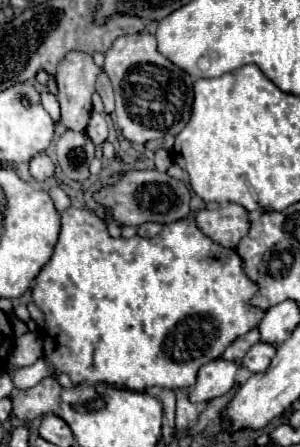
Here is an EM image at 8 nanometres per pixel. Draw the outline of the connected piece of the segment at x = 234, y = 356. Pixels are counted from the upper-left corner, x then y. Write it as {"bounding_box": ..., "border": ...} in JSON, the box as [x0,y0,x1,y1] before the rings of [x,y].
{"bounding_box":[220,328,260,362],"border":[[[252,328],[250,332],[246,332],[244,336],[240,336],[240,338],[236,338],[224,352],[222,352],[222,356],[220,358],[224,358],[224,360],[230,360],[230,362],[240,362],[242,358],[244,358],[244,354],[248,352],[248,348],[252,346],[252,344],[256,344],[260,340],[260,334],[258,334],[258,330],[256,328]]]}

